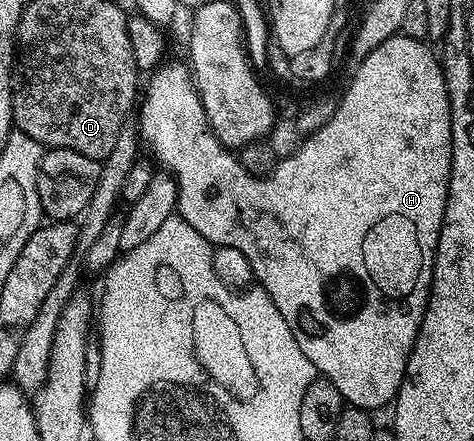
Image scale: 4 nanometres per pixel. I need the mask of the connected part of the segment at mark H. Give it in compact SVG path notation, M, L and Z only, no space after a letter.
M403 33L394 34L386 41L382 41L380 45L373 52L370 52L365 59L359 60L358 68L352 75L352 80L348 83L348 88L344 91L344 96L339 97L336 104L336 111L333 116L320 129L314 132L313 135L307 136L303 140L304 143L297 149L293 155L288 155L277 162L276 168L272 170L268 175L251 175L246 173L246 169L242 169L239 158L229 148L225 147L221 143L219 137L217 137L213 131L210 121L206 117L206 109L202 105L200 95L196 91L196 84L192 78L192 72L187 66L184 67L180 63L168 63L169 61L161 62L160 66L155 71L151 72L150 78L152 79L148 83L148 88L143 88L142 98L138 103L138 115L140 111L140 123L138 122L138 135L142 140L145 148L149 147L150 150L156 154L154 156L155 162L161 163L163 170L167 174L173 176L176 181L176 209L179 218L184 219L194 229L198 229L198 233L202 233L202 237L207 243L212 244L213 247L233 247L239 249L242 254L246 256L246 261L250 261L250 269L252 270L253 280L259 286L264 288L264 292L270 297L270 301L274 301L274 305L278 305L278 313L282 313L282 317L286 317L286 325L290 325L290 333L294 333L294 341L298 341L298 349L302 349L302 353L306 353L306 357L310 357L310 361L315 365L317 372L323 378L331 381L334 385L334 389L338 389L338 393L344 398L345 404L354 407L363 407L365 411L372 413L375 412L375 407L384 407L395 400L398 389L402 385L404 380L404 374L406 373L406 365L408 364L408 358L412 352L412 347L416 343L416 338L420 332L420 326L424 320L424 310L428 308L428 293L432 285L432 262L436 259L436 246L440 240L440 230L444 224L444 210L446 209L446 201L448 200L448 182L450 181L450 173L452 172L452 110L450 109L450 101L448 100L448 86L444 80L444 69L441 60L434 52L428 48L429 44L422 39L412 39L409 35Z

